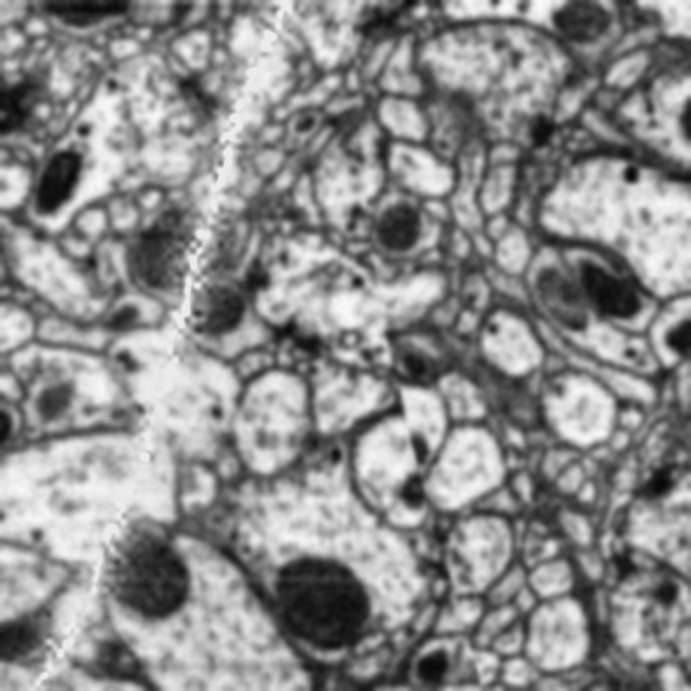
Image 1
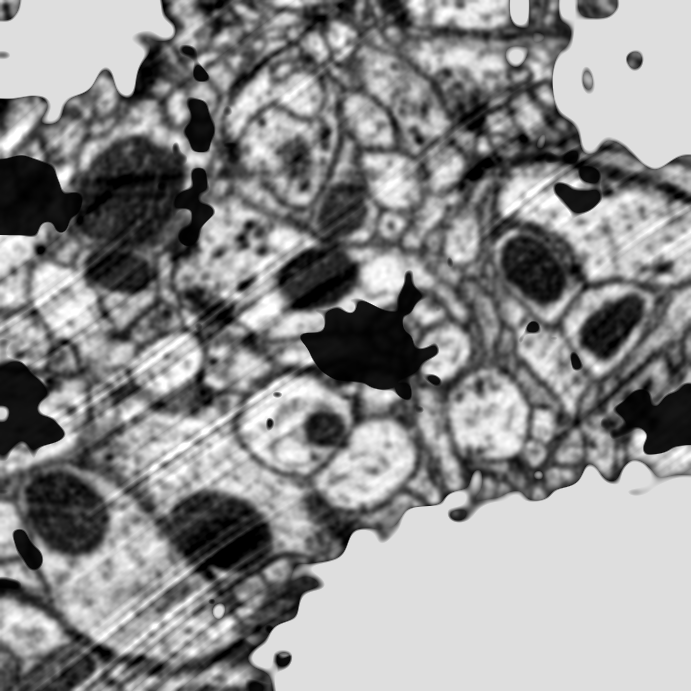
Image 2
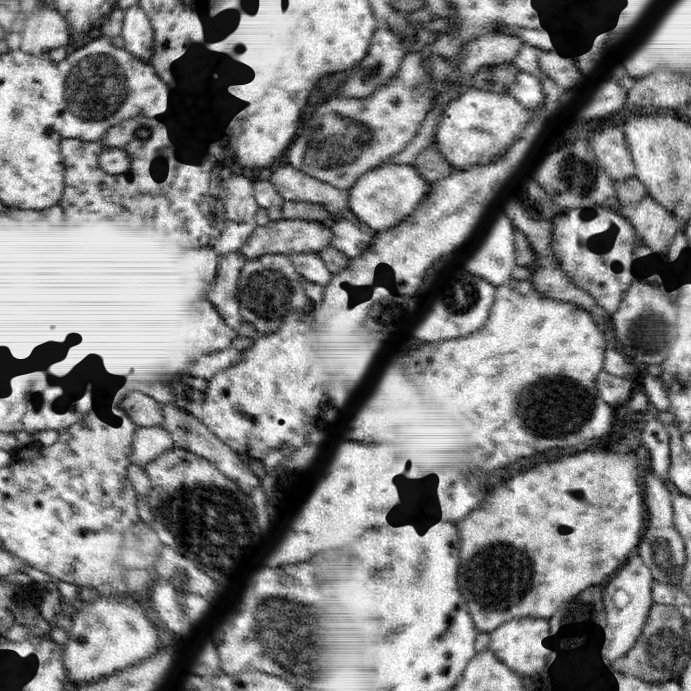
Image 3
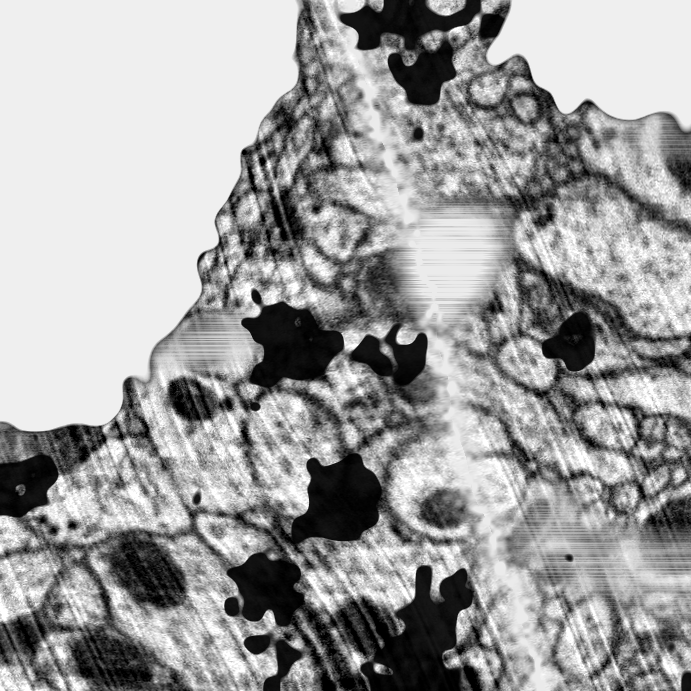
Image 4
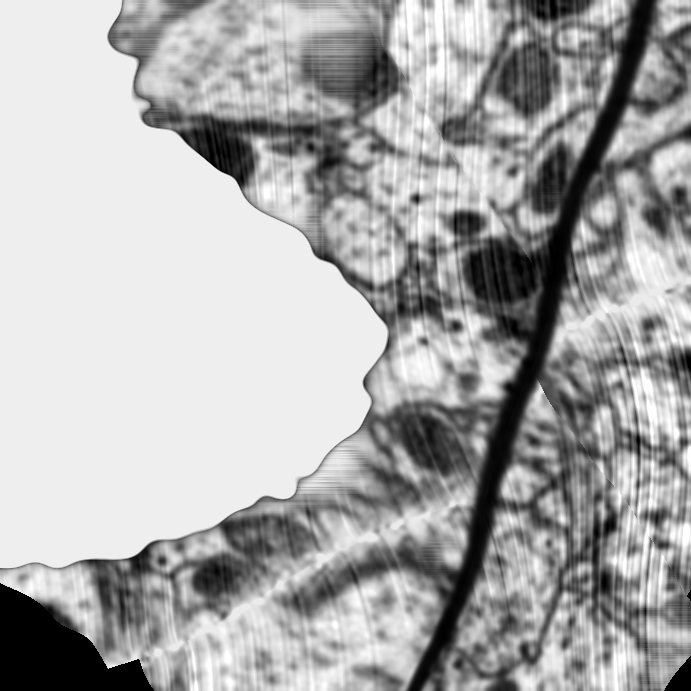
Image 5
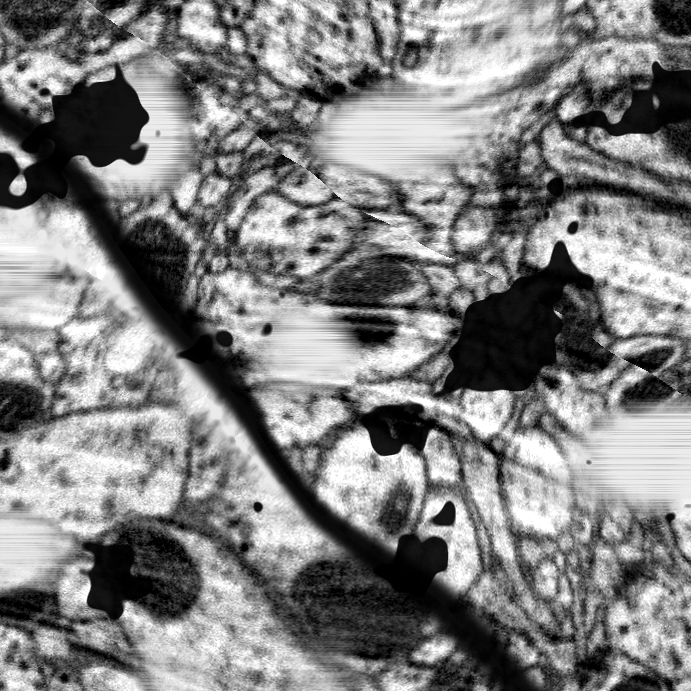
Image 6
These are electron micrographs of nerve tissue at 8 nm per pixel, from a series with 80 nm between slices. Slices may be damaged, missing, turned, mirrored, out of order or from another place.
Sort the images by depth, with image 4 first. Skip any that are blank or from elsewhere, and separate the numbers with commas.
4, 3, 5, 1, 6, 2

